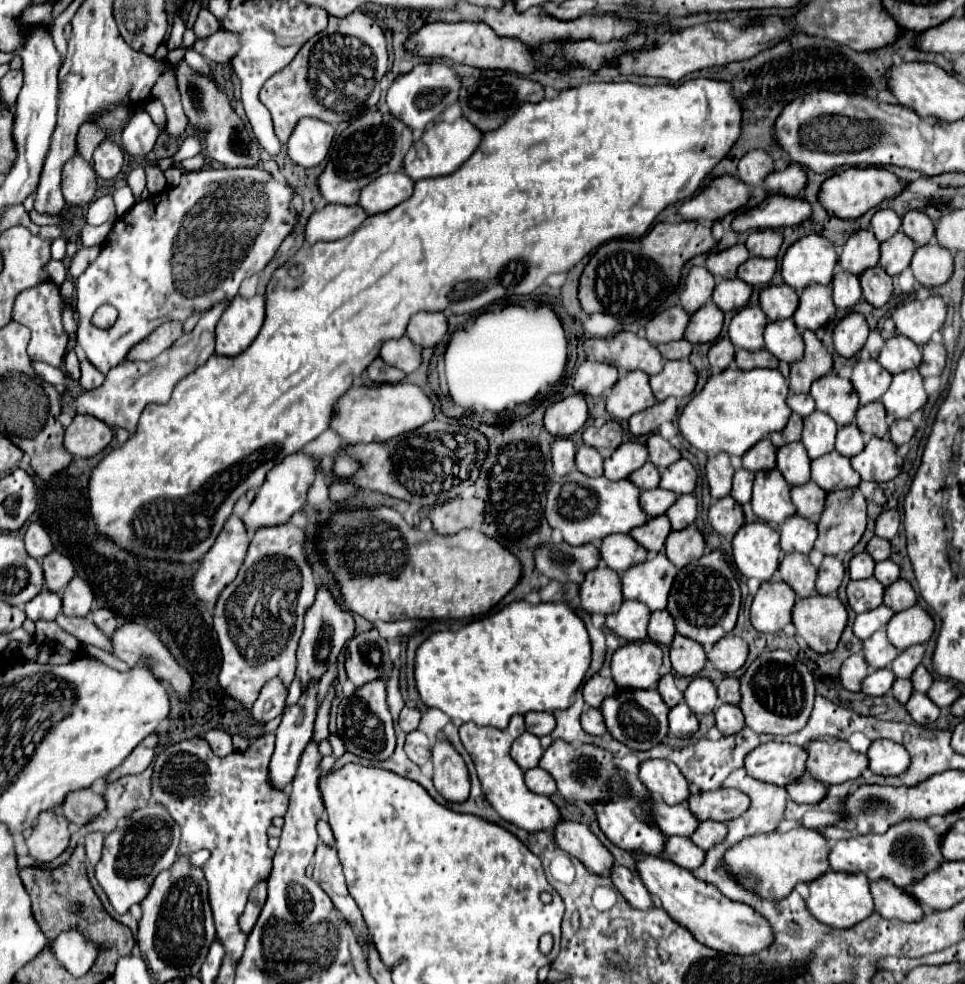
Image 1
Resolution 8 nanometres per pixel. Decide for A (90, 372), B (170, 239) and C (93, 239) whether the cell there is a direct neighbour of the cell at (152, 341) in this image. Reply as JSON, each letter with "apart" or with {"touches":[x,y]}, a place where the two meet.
{"A":"apart","B":{"touches":[150,333]},"C":"apart"}

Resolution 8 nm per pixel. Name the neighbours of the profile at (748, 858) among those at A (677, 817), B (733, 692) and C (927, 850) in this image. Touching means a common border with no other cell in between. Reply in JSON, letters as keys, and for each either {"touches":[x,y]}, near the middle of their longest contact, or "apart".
{"A":"apart","B":"apart","C":{"touches":[828,858]}}

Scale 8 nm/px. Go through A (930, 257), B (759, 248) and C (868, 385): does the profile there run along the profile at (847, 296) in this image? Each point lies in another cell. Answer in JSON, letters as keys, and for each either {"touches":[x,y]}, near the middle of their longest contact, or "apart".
{"A":"apart","B":"apart","C":"apart"}

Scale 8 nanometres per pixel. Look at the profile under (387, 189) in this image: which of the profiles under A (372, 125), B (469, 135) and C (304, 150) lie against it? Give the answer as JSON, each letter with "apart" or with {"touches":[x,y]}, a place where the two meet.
{"A":{"touches":[375,179]},"B":{"touches":[409,175]},"C":"apart"}

